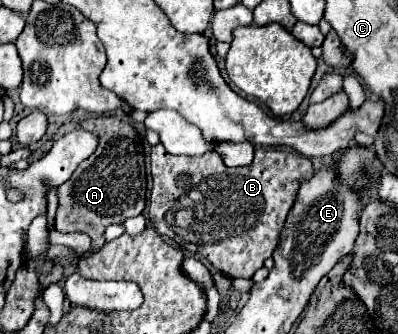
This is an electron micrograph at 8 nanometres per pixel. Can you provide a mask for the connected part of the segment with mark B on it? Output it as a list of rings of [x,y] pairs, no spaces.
[[[154,145],[150,159],[154,185],[150,193],[148,215],[156,231],[176,241],[182,249],[202,255],[232,279],[250,279],[264,265],[264,261],[272,257],[300,185],[314,175],[314,167],[308,157],[275,148],[256,149],[254,161],[248,167],[226,167],[216,151],[208,151],[200,157],[170,155],[164,145]]]

